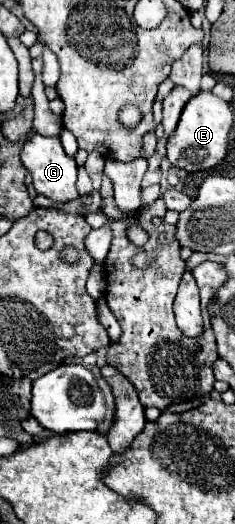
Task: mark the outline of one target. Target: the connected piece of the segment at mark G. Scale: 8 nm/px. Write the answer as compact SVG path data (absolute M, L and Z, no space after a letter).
M35 134L31 140L25 142L23 152L21 152L21 162L31 172L33 186L41 196L51 198L53 202L69 202L69 200L79 198L79 192L75 186L77 184L77 164L73 158L69 158L63 152L59 138L47 138L47 136Z

